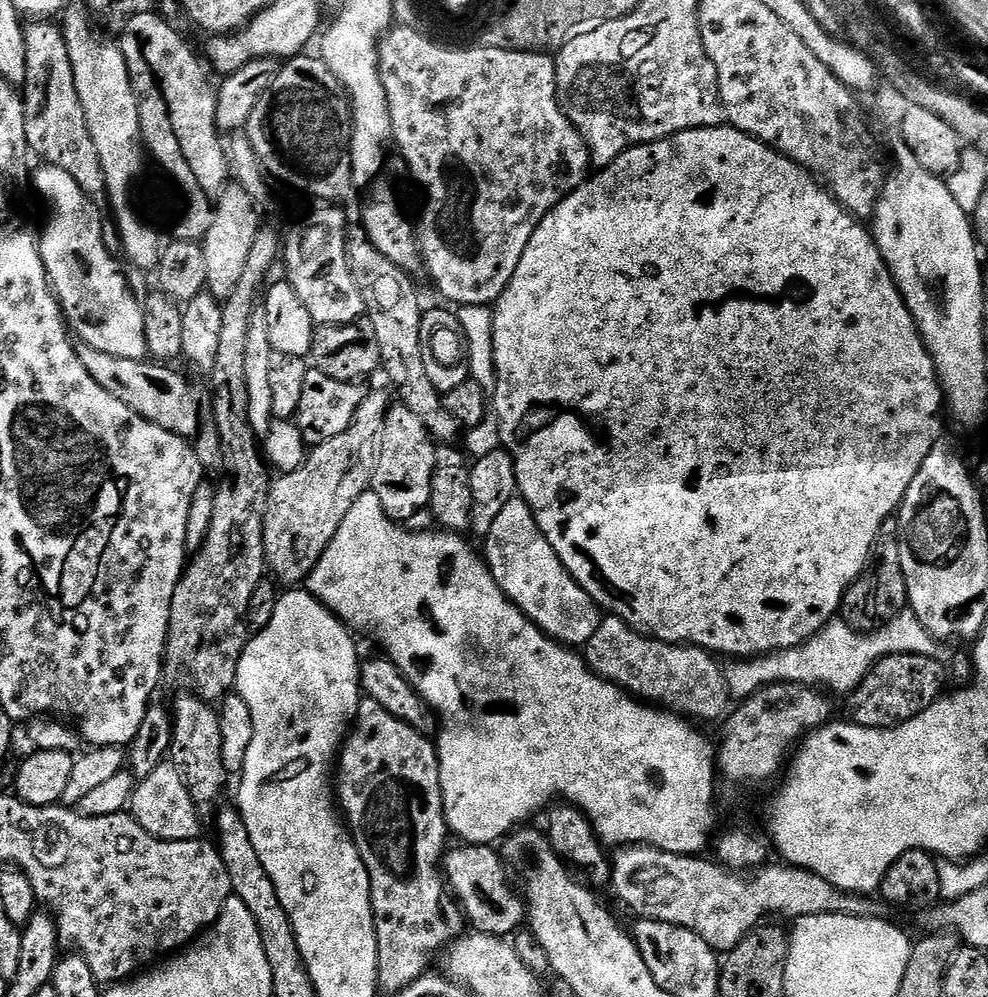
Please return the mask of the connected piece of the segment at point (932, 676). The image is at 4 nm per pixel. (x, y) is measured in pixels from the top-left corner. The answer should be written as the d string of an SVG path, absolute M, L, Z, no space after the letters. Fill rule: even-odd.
M913 652L882 658L868 671L866 678L862 678L858 687L847 693L847 719L863 728L895 728L914 718L945 691L942 665L940 660Z

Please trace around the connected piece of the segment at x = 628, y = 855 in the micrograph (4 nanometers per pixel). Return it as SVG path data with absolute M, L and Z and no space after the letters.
M627 845L617 849L611 857L611 889L636 914L639 919L669 922L670 925L682 926L694 930L717 953L726 954L746 934L757 927L771 912L781 912L784 916L799 918L802 916L876 916L878 910L871 904L871 899L860 894L843 892L834 887L826 878L805 868L793 868L776 862L773 868L761 867L751 873L752 880L743 880L743 875L713 862L711 859L700 860L699 855L678 856L652 845Z

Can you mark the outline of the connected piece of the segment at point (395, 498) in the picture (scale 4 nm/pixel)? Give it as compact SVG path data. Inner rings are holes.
M393 403L385 414L384 425L376 445L376 463L372 469L370 490L378 494L382 510L391 520L407 522L430 505L430 482L434 474L437 445L426 426L406 406Z

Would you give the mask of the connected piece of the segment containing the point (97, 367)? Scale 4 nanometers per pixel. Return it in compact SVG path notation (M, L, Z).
M86 343L76 344L76 353L90 373L90 378L106 390L106 394L114 394L118 402L130 406L134 414L154 422L154 426L162 426L162 430L172 432L176 436L192 438L199 430L199 418L202 411L200 400L194 389L188 385L184 376L179 376L172 366L160 362L149 362L147 359L130 361L126 357L115 357L104 354Z

